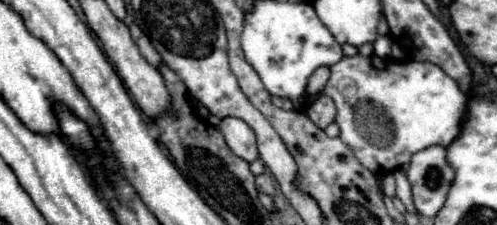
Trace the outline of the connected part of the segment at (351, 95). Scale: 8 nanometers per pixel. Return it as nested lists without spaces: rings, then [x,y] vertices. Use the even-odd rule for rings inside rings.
[[[342,57],[336,65],[330,67],[332,75],[324,87],[324,95],[332,97],[336,103],[336,123],[340,127],[340,139],[356,153],[356,159],[370,169],[372,173],[390,173],[396,167],[402,167],[410,157],[426,147],[442,145],[448,147],[458,135],[468,95],[460,91],[458,83],[448,77],[438,65],[420,63],[420,61],[386,61],[372,57]],[[364,109],[372,109],[370,115],[362,115]]]

